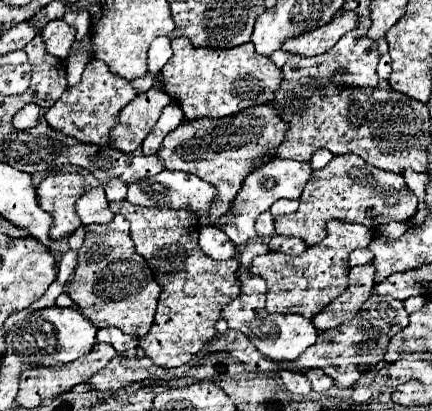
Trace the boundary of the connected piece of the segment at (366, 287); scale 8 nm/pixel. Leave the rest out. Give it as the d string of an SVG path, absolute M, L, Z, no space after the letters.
M364 264L364 266L350 268L348 282L350 282L348 288L334 302L330 302L322 312L318 312L312 318L312 324L316 326L316 330L324 332L328 328L342 326L354 318L354 314L362 308L366 298L372 294L374 266Z

